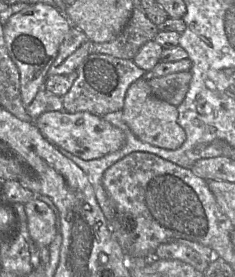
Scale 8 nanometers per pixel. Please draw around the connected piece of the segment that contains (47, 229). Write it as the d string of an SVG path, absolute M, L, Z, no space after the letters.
M35 197L24 204L29 237L36 246L49 246L57 234L53 210Z

